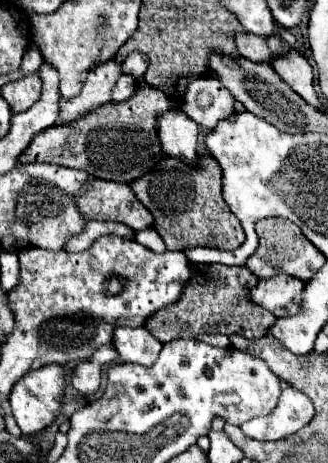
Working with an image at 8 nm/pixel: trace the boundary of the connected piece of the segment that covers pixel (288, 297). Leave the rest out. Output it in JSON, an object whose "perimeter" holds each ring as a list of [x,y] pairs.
{"perimeter":[[[291,276],[263,278],[255,288],[251,288],[251,300],[261,308],[273,312],[277,318],[293,316],[301,308],[303,282]]]}

